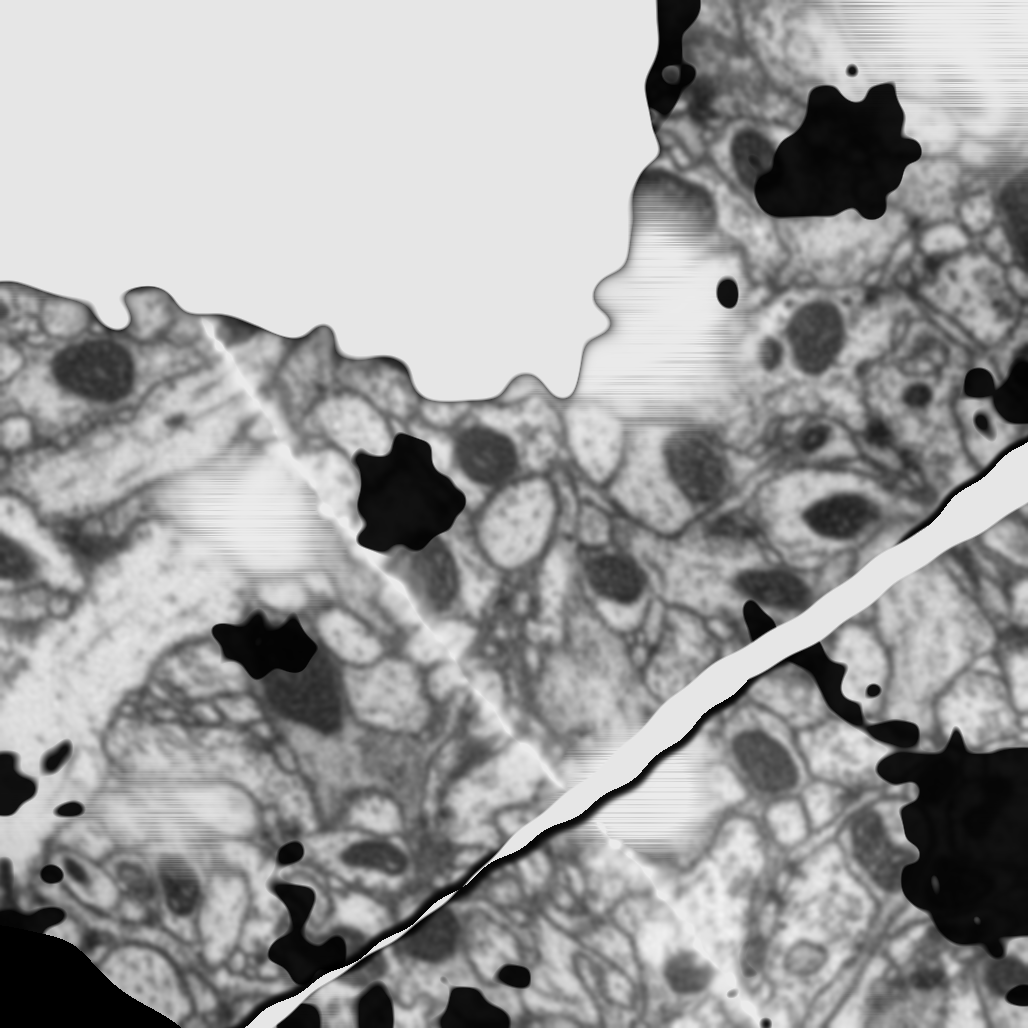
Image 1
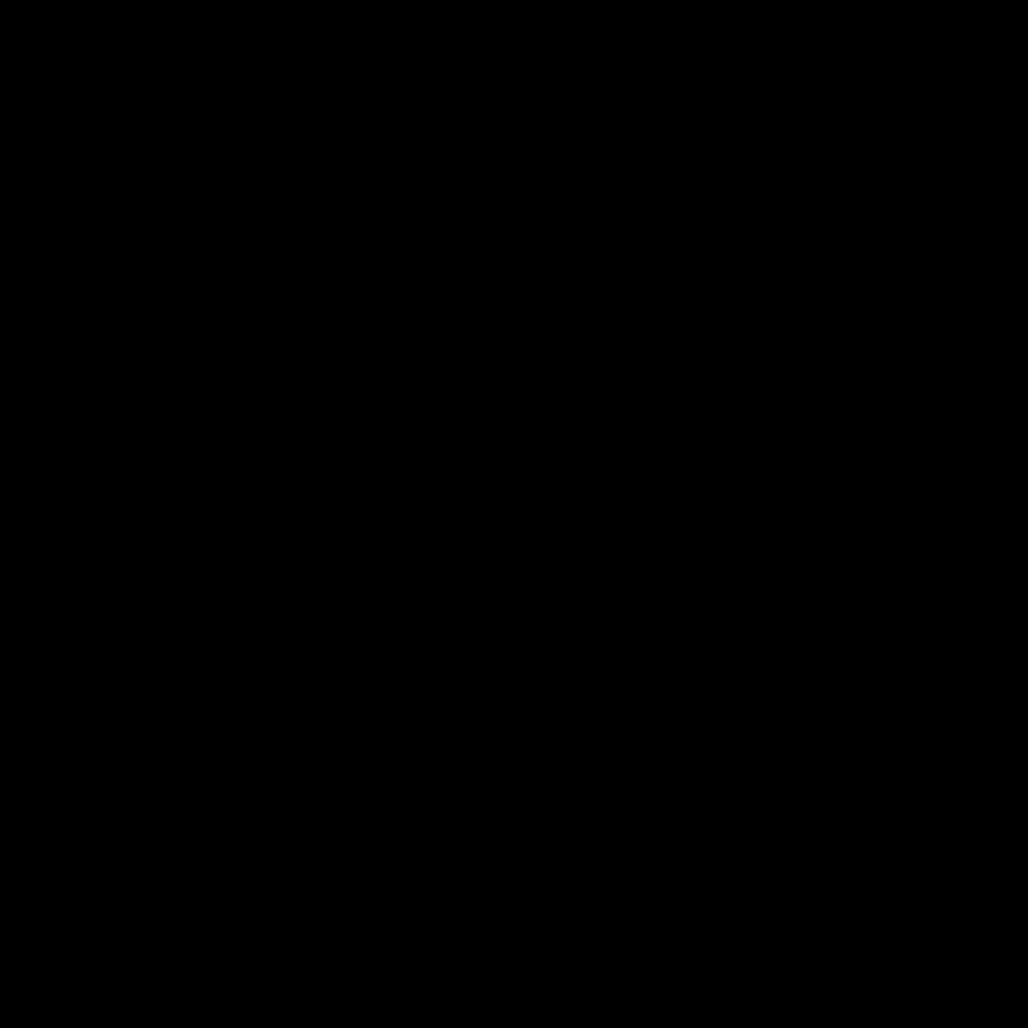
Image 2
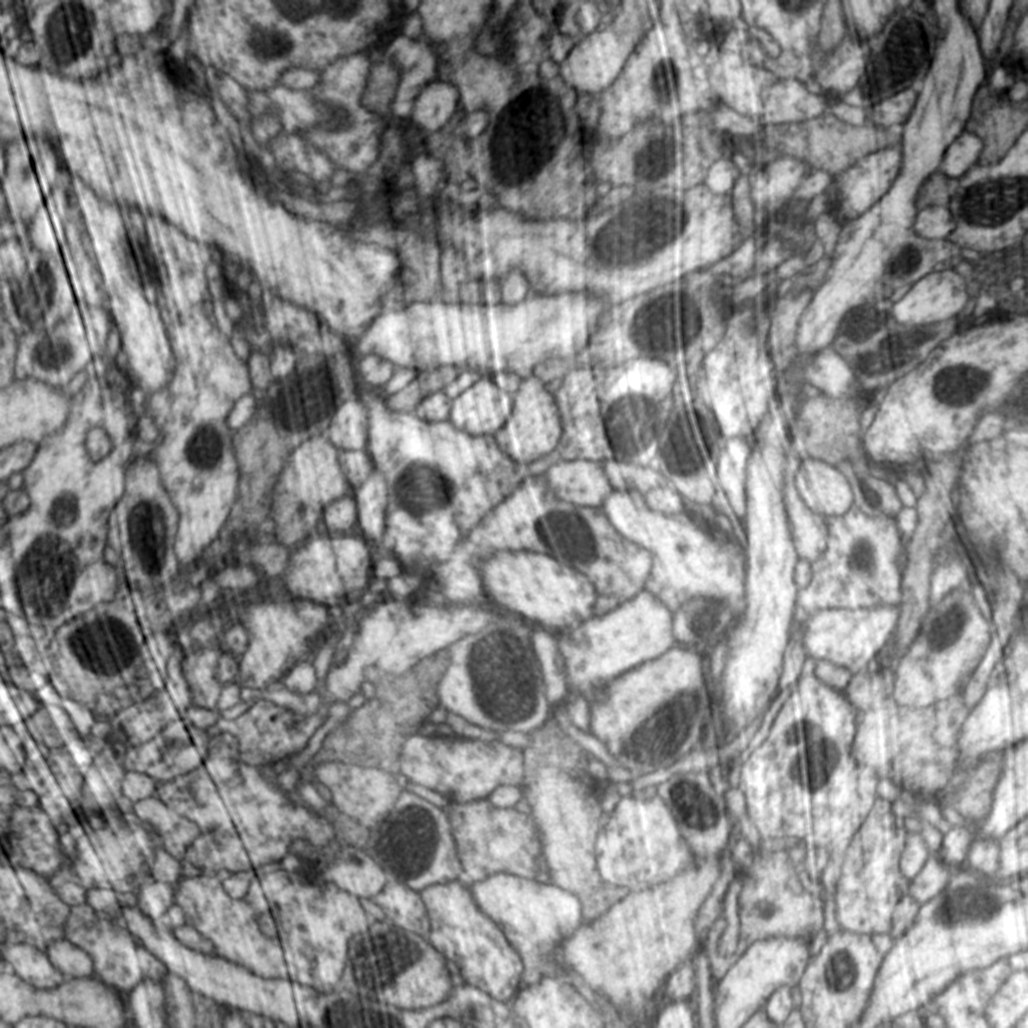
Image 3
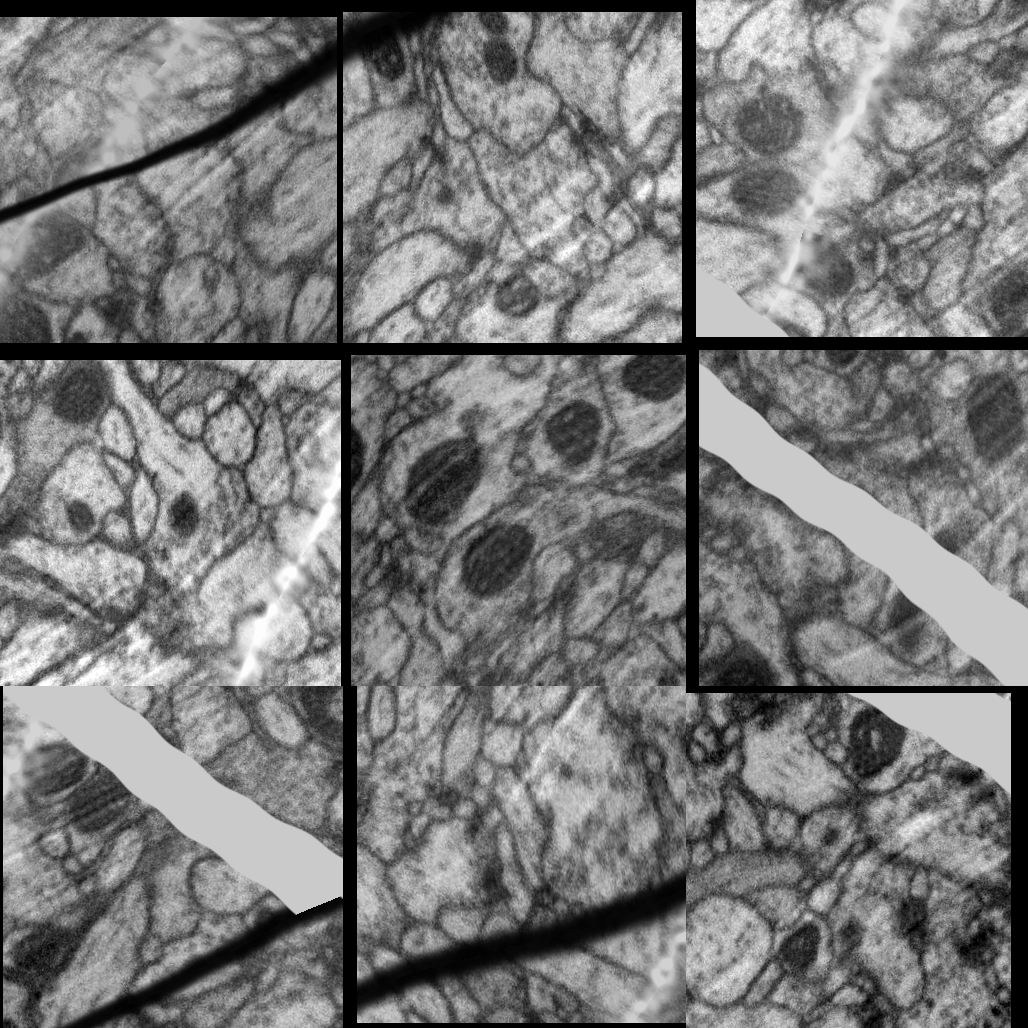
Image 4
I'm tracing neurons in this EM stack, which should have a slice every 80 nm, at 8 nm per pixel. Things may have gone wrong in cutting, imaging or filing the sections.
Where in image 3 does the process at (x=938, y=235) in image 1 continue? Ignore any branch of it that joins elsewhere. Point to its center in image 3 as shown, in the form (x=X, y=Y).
(x=915, y=854)

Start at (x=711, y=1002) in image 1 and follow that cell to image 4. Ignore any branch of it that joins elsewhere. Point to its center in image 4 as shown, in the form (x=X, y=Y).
(x=530, y=832)

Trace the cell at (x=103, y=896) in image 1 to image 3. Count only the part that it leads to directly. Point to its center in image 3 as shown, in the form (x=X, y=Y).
(x=30, y=168)

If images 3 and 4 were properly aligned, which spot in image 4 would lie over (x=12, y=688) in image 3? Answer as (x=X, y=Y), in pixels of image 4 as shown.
(x=399, y=627)

